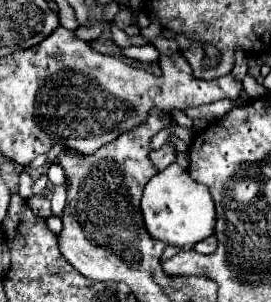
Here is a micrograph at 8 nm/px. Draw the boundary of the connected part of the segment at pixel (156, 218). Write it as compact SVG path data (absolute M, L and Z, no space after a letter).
M177 162L147 182L141 198L141 210L149 236L169 246L189 250L215 232L215 202L209 188L205 184L197 184Z

